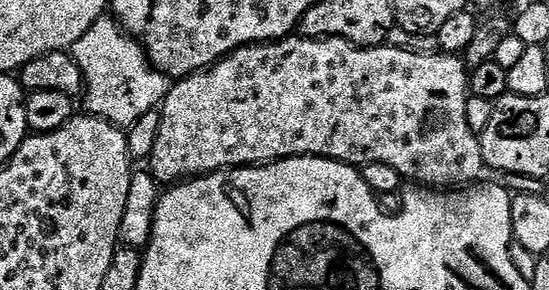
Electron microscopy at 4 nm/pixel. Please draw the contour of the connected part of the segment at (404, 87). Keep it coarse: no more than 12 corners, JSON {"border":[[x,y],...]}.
{"border":[[289,35],[179,78],[161,186],[328,157],[481,180],[466,63]]}

